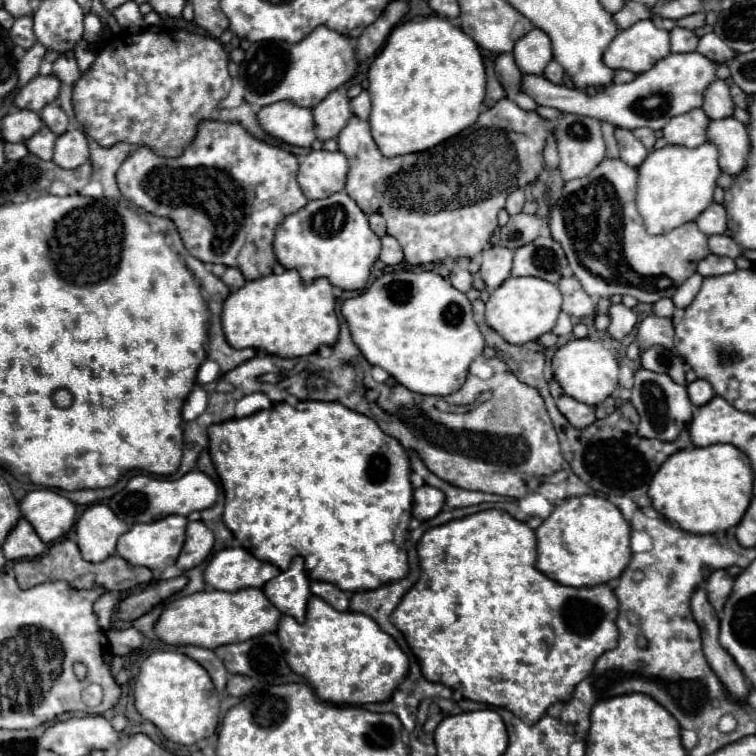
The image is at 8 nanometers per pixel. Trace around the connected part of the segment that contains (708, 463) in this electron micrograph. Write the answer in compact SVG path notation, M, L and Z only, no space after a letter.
M733 444L685 448L669 456L667 462L655 472L651 486L649 486L649 498L653 500L653 508L659 514L663 514L667 520L675 522L679 528L693 532L693 534L715 534L715 532L729 530L731 526L739 524L739 520L743 518L753 498L753 480L755 480L755 472L749 464L749 458Z

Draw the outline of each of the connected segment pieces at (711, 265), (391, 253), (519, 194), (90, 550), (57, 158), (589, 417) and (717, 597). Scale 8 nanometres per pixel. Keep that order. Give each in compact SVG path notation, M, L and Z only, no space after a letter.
M709 254L707 258L703 258L697 266L697 272L703 276L703 278L709 278L709 276L721 276L721 274L729 274L729 272L735 272L735 262L731 258L723 258L723 256L715 256L715 254Z
M383 236L381 238L381 244L383 244L383 248L381 248L381 262L385 262L385 264L401 264L403 262L403 250L401 250L401 244L393 238L393 236Z
M517 188L515 192L511 192L511 194L509 194L505 210L507 210L509 214L517 214L517 212L521 212L521 210L523 210L523 204L525 204L525 194L523 194L523 190L521 190L521 188Z
M93 504L81 514L75 530L81 556L89 562L101 562L115 554L117 540L129 526L107 504Z
M67 130L55 142L53 162L61 168L77 168L89 160L87 136L81 130Z
M561 394L557 398L557 408L561 410L561 414L575 426L575 428L585 428L589 424L595 422L595 412L591 406L581 404L577 400L573 400L567 394Z
M715 570L715 572L709 576L705 588L707 588L707 598L709 598L709 602L713 604L713 608L715 608L717 612L721 612L725 600L729 598L729 592L733 590L733 578L729 576L727 570Z

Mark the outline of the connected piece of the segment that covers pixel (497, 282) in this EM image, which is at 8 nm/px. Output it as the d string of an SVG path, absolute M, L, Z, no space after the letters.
M491 246L489 250L481 252L483 264L481 264L481 278L485 280L489 290L499 288L511 274L511 262L513 262L513 250L505 246Z

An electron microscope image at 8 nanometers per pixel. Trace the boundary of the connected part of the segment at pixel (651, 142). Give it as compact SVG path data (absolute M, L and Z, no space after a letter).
M637 128L637 130L633 130L633 134L645 144L645 148L647 148L649 152L655 148L655 140L657 140L657 136L655 136L655 132L653 132L651 128Z

